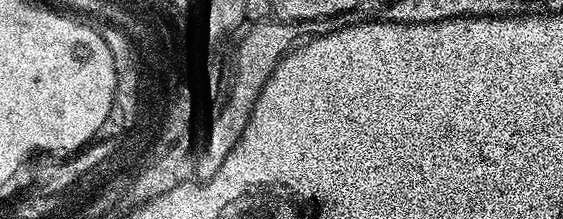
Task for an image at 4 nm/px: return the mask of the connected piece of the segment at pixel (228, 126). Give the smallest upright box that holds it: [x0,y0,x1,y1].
[195,16,338,182]

